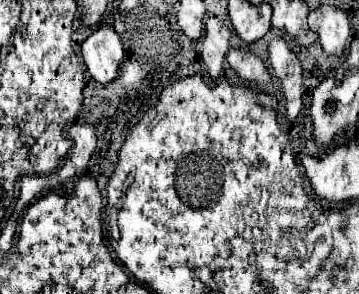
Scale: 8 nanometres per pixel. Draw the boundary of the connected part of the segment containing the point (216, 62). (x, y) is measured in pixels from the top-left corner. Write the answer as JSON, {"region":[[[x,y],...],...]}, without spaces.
{"region":[[[212,17],[206,21],[206,35],[202,39],[202,59],[204,59],[212,79],[216,79],[222,71],[222,63],[230,49],[230,45],[228,45],[230,35],[232,35],[230,29],[224,23],[220,23],[218,19]]]}

